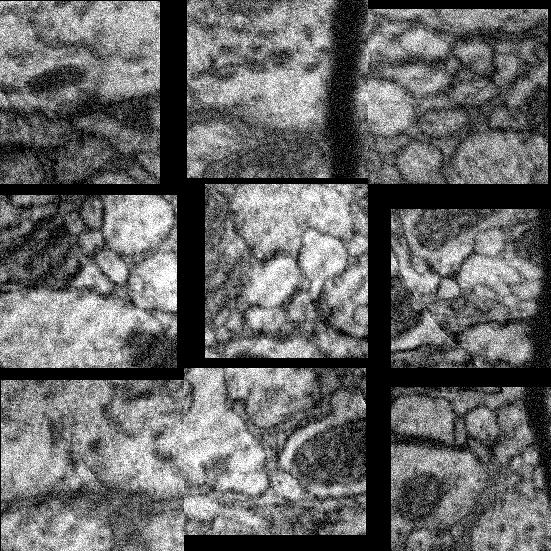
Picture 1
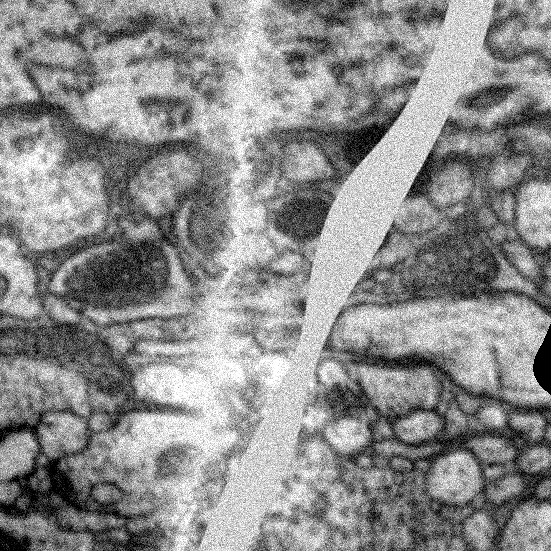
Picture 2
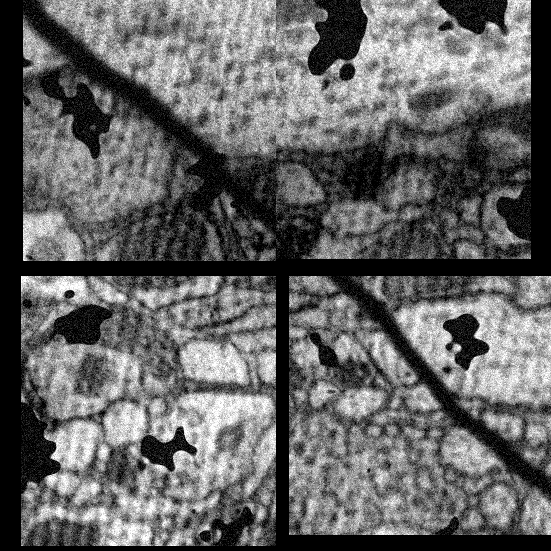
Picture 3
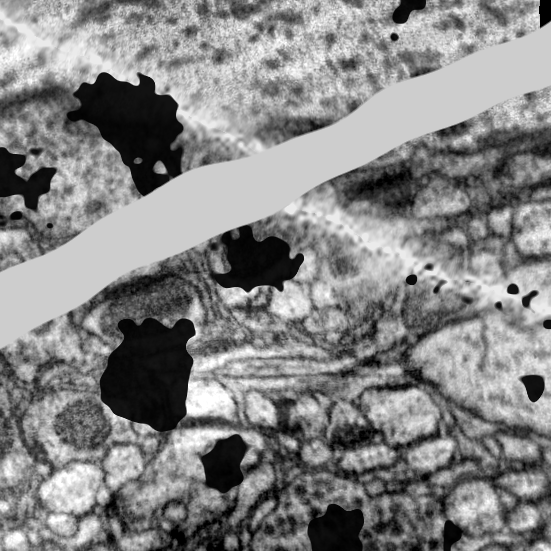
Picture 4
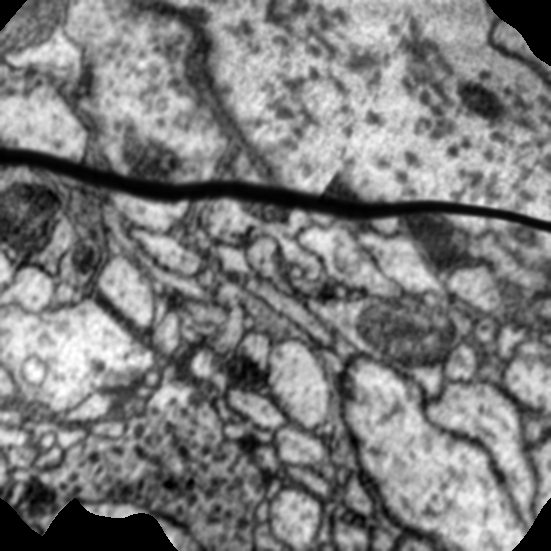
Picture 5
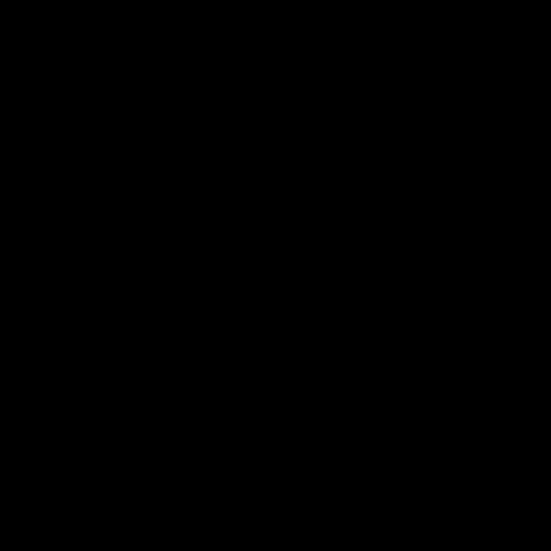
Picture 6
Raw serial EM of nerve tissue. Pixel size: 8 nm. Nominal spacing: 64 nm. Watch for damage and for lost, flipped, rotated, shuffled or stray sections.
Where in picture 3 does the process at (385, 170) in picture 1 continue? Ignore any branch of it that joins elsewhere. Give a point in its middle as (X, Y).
(473, 521)

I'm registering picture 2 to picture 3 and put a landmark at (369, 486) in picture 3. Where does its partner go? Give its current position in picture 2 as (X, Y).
(371, 518)

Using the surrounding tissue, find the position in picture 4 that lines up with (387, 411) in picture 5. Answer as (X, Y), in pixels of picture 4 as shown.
(477, 356)

